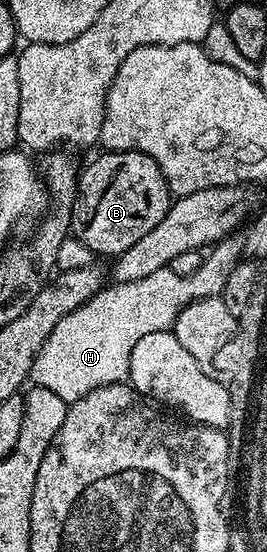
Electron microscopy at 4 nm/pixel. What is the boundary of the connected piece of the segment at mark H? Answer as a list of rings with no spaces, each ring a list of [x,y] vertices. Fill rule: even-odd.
[[[235,232],[209,249],[191,277],[174,274],[171,267],[167,267],[134,282],[102,287],[51,330],[33,360],[31,383],[71,402],[96,388],[127,381],[134,342],[139,342],[146,334],[169,331],[176,323],[177,314],[193,300],[220,296],[230,272],[241,263],[245,249],[246,234]]]

